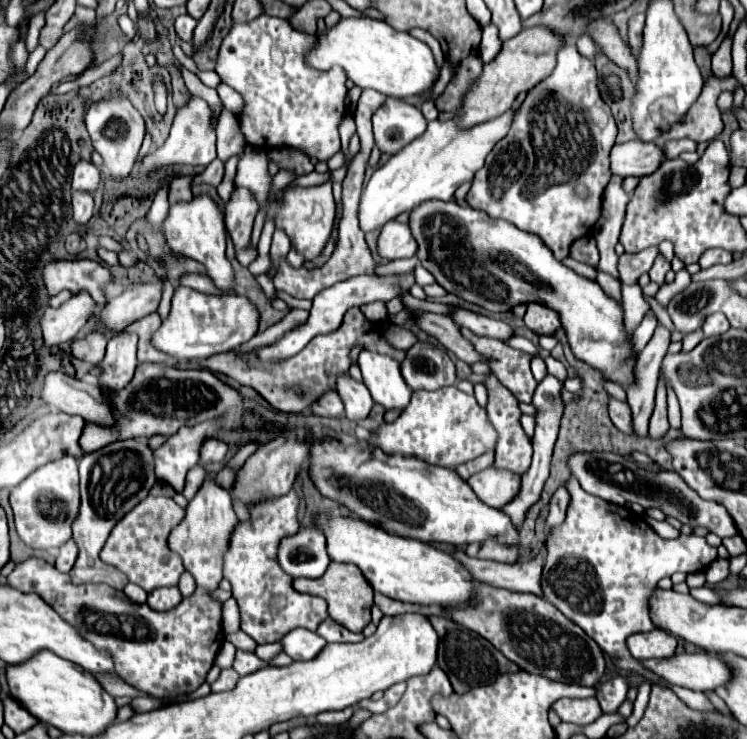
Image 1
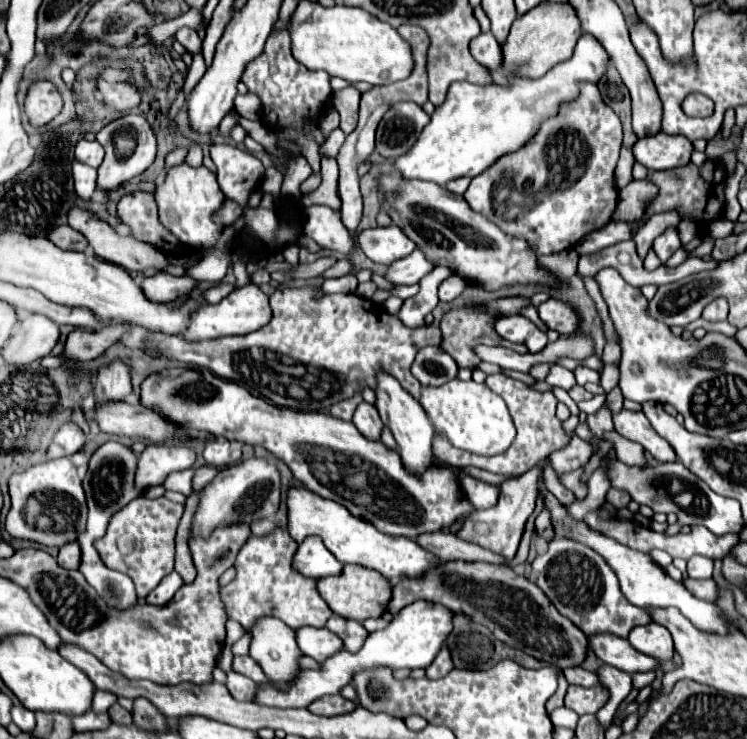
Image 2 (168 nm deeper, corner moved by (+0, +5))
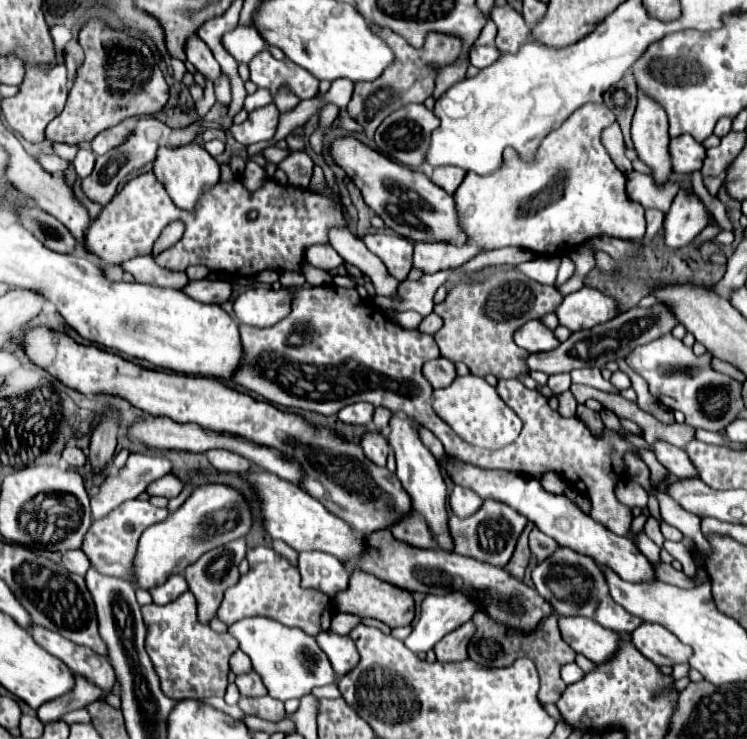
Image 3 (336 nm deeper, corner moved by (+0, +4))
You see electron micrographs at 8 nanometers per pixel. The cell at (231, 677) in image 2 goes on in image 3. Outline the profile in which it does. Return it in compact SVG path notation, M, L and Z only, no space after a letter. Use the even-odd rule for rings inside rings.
M242 697L238 707L244 711L244 713L250 713L250 715L256 715L256 717L262 717L262 719L268 719L268 721L282 721L282 717L286 717L286 711L284 711L284 703L282 701L276 701L272 697L258 697L258 699L246 699Z

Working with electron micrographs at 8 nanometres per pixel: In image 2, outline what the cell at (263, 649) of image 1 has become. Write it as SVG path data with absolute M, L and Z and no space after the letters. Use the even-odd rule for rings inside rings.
M266 616L258 620L250 634L250 656L262 666L270 682L278 686L288 686L300 670L296 660L298 656L302 656L296 644L294 630L288 628L282 620Z

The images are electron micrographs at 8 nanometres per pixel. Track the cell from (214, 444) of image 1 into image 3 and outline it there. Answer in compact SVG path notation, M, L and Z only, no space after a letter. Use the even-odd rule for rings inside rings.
M212 449L206 453L210 465L218 471L238 471L238 473L244 473L250 469L250 461L244 459L242 455L236 455L232 451L226 451L226 449Z

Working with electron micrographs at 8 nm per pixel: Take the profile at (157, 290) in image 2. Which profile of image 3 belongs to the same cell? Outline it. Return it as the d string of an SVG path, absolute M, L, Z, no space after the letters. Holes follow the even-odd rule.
M200 279L190 281L184 289L186 295L200 303L224 303L232 297L232 283L224 279Z

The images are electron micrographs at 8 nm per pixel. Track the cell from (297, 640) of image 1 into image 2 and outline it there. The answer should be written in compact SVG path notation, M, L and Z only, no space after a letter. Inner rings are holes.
M302 626L296 630L296 642L300 650L306 656L312 656L316 662L326 660L334 652L342 650L342 640L328 632L326 628L312 628L312 626Z

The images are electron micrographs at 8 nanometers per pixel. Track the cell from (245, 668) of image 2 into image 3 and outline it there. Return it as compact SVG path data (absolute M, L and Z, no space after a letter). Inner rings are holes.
M254 671L246 673L246 675L238 675L236 685L238 685L242 697L264 697L266 695L266 687L262 685L260 677Z

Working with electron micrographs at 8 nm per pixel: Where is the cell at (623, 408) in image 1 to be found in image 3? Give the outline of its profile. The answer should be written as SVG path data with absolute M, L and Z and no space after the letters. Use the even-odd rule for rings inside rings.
M658 441L654 445L654 453L658 457L658 461L678 479L682 477L698 477L698 471L694 469L694 465L690 465L690 457L686 457L684 449L678 449L674 445L662 443Z

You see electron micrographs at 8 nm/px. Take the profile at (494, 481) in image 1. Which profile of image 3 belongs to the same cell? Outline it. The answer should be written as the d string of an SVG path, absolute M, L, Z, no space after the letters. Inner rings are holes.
M454 487L454 491L450 493L450 509L456 517L470 517L472 513L476 513L482 505L482 499L470 491L470 489L464 489L464 487Z

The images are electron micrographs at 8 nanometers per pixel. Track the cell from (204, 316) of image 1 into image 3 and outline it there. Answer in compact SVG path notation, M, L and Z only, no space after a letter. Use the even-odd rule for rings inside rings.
M252 287L234 299L236 321L254 325L254 327L270 327L276 325L286 313L290 313L290 293L294 289L264 289Z

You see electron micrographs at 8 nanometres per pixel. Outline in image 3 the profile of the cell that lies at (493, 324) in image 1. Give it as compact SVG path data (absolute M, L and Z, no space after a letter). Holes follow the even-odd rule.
M528 321L514 333L514 341L524 347L530 353L540 353L540 351L550 351L560 345L556 339L554 331L548 329L542 321Z

